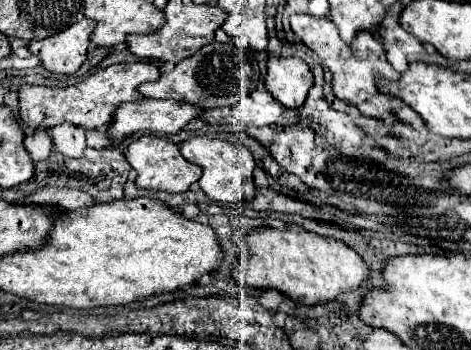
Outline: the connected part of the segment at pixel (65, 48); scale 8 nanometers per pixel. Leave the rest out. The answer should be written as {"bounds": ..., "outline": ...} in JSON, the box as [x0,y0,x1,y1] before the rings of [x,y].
{"bounds":[29,18,95,74],"outline":[[[89,18],[79,20],[67,30],[29,42],[29,50],[39,56],[41,64],[53,74],[75,74],[87,58],[89,36],[95,28],[95,22]]]}

